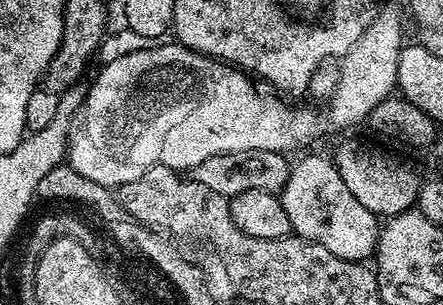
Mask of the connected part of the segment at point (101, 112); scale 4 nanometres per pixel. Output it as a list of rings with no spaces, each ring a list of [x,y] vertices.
[[[168,42],[140,48],[107,61],[96,81],[87,85],[84,101],[68,125],[66,160],[75,175],[116,190],[126,182],[134,182],[134,178],[142,178],[146,170],[159,164],[177,170],[191,170],[198,166],[198,162],[206,162],[206,158],[214,154],[238,150],[292,154],[295,148],[315,138],[316,124],[312,121],[310,109],[287,104],[288,100],[277,95],[267,83],[260,82],[255,88],[253,77],[239,67],[215,60],[213,56],[203,56],[179,42],[164,43]]]

